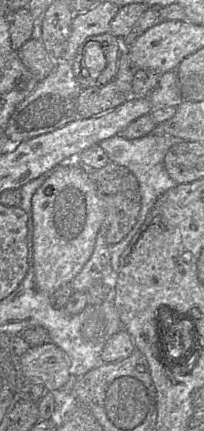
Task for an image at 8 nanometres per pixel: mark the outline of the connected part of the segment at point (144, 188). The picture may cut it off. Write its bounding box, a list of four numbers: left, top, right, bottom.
[98,135,178,228]

